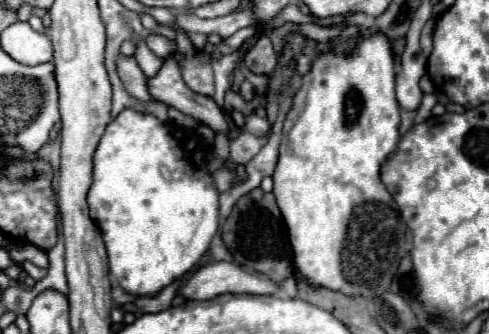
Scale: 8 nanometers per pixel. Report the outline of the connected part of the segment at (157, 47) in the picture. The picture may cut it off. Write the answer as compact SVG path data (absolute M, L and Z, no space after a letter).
M154 33L148 35L148 37L144 39L144 43L146 43L148 49L150 49L156 57L160 57L160 59L164 59L164 57L174 49L166 37L162 37L162 35L154 35Z

